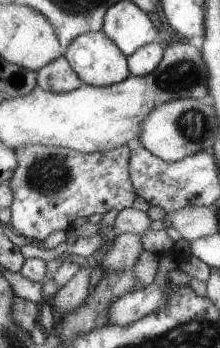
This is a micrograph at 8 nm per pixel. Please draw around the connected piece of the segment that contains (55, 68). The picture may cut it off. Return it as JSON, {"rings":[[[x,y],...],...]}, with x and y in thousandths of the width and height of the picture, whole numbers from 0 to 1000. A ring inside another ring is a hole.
{"rings":[[[282,158],[168,207],[164,256],[236,267],[318,267],[373,250],[377,233],[327,198],[309,172]]]}

